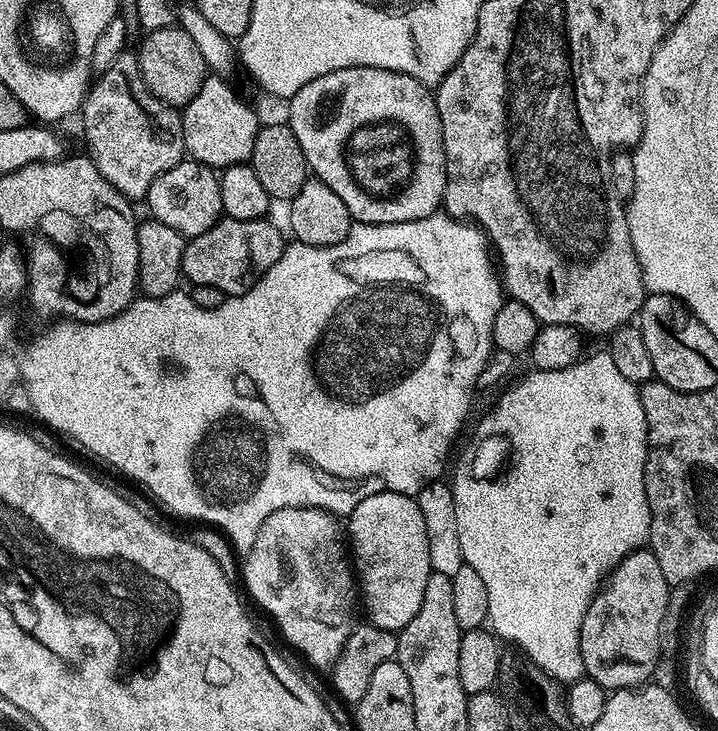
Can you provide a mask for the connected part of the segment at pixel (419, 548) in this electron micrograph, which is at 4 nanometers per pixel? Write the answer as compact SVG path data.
M405 492L370 494L346 517L346 536L362 593L362 608L368 611L367 623L399 633L418 614L422 594L426 594L426 582L433 573L426 522L416 498Z

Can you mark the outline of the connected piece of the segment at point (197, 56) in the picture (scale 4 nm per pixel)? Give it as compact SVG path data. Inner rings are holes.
M173 24L147 33L138 55L140 57L140 72L148 88L159 100L171 104L175 108L182 108L198 94L202 82L208 75L208 67L194 38L182 30L179 25Z

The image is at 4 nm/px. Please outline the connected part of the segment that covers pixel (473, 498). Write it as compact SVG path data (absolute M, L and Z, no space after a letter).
M607 351L596 352L593 356L583 358L562 370L549 372L533 371L533 376L525 378L521 384L504 392L497 402L496 408L488 412L488 417L476 428L476 436L480 441L473 448L468 448L460 456L456 464L456 480L452 484L454 494L454 514L458 514L458 542L462 542L464 563L474 566L482 582L486 582L486 594L490 594L490 610L488 624L491 631L501 641L517 644L519 651L531 663L551 676L561 685L573 684L585 675L582 654L580 653L580 627L586 610L600 591L602 581L622 558L629 552L636 551L648 544L650 534L650 502L644 489L644 471L648 457L648 423L642 410L640 388L625 378L618 366L614 366L614 358Z

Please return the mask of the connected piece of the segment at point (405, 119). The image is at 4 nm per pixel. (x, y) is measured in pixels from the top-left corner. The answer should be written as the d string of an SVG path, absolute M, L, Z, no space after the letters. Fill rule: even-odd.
M343 68L334 70L330 74L322 74L322 78L314 78L314 82L306 82L298 94L294 94L287 101L287 123L294 130L294 138L298 138L298 146L302 146L302 154L306 154L311 175L315 179L326 182L342 202L346 202L346 210L352 215L353 221L362 224L401 224L402 222L414 222L433 215L441 207L444 199L444 187L446 186L446 154L442 142L442 126L436 109L436 97L430 91L429 85L418 82L401 72L394 70L382 70L381 68Z

